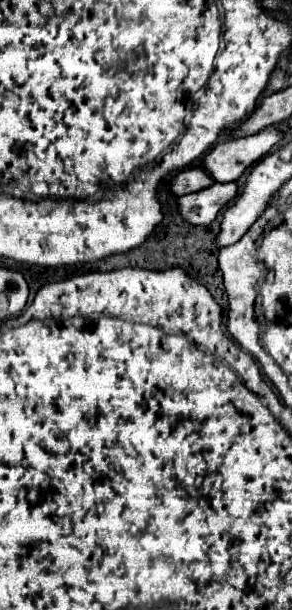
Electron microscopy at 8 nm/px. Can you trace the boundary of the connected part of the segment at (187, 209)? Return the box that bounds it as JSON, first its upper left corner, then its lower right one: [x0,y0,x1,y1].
[178,183,238,225]

